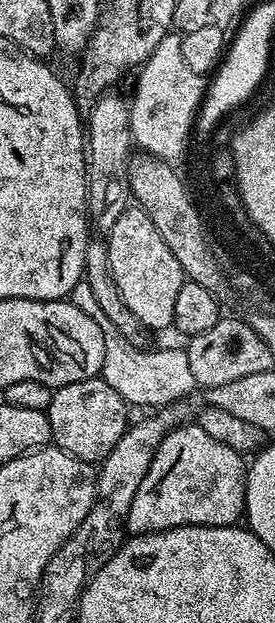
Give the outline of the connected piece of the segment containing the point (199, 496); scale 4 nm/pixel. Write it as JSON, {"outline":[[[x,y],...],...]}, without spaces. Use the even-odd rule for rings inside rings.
{"outline":[[[183,423],[160,443],[148,475],[136,487],[130,517],[154,517],[153,528],[181,525],[238,525],[246,511],[248,465],[243,454],[212,439],[197,423]]]}

